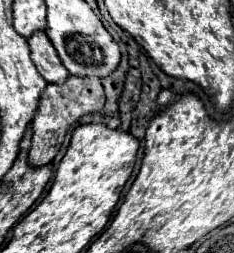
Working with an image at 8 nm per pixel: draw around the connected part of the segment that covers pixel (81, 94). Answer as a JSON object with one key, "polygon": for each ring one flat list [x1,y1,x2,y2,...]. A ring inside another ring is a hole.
{"polygon":[[70,75,62,85,50,83,44,89,40,105,34,113,34,121,32,121,34,137,32,137,32,147,30,147,30,163,34,163,38,167,42,163,52,161,56,157,70,125,76,123,76,119,80,119,86,113,100,113,102,107,104,107,104,87,98,77]]}

